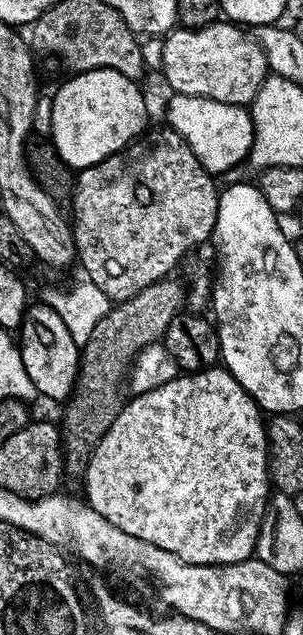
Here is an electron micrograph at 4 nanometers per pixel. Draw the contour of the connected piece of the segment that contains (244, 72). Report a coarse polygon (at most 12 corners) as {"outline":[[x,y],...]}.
{"outline":[[217,20],[173,29],[169,91],[251,104],[270,71],[259,42]]}

